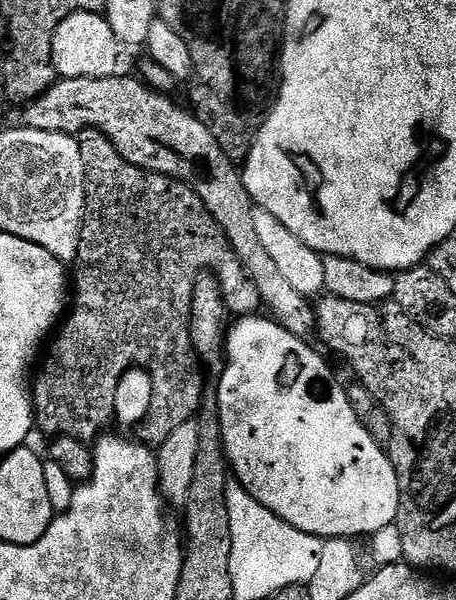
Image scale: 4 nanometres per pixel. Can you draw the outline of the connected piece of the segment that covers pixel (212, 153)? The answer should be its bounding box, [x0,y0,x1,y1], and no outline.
[17,74,316,337]

